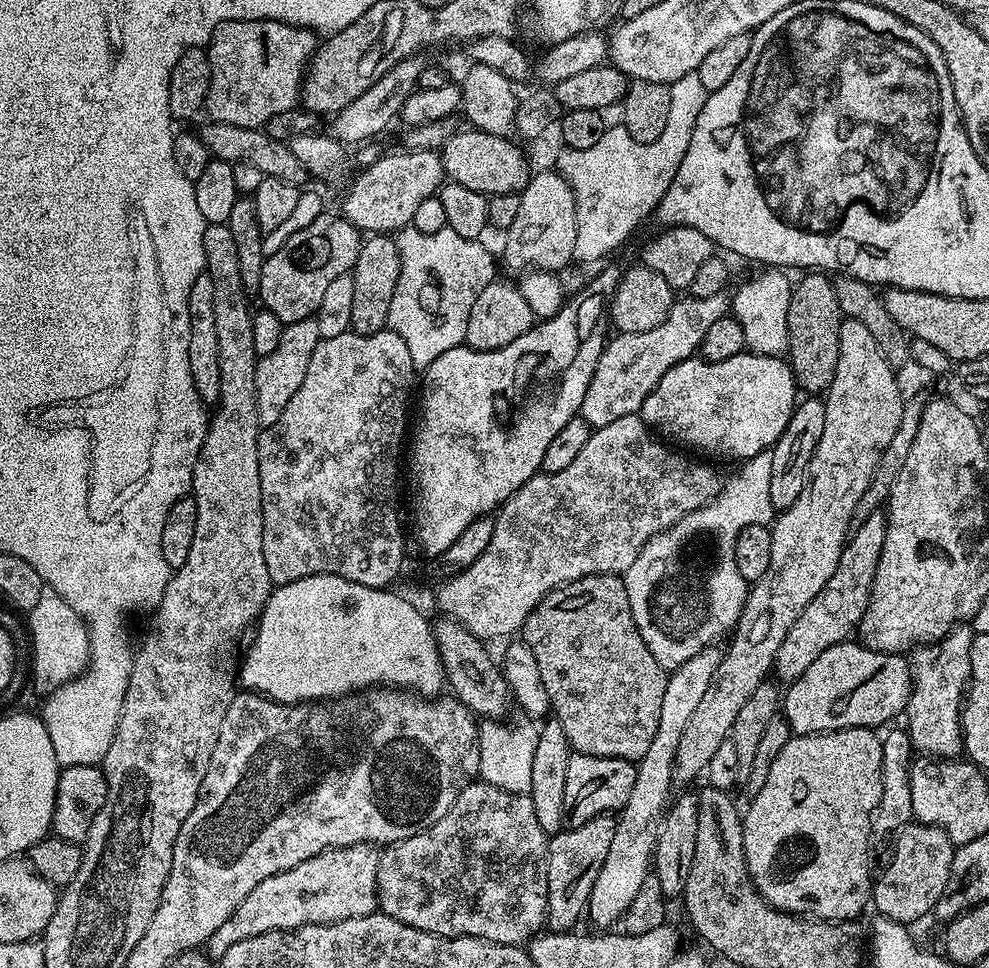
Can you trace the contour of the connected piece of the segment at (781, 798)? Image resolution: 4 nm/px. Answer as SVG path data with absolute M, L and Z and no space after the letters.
M843 728L837 732L811 732L805 736L793 735L782 746L778 758L770 762L770 774L766 774L766 782L762 790L758 790L756 796L747 801L748 812L743 813L744 821L744 853L746 854L746 866L750 878L754 882L756 892L762 894L762 898L771 908L777 908L783 912L791 912L805 918L817 920L850 920L859 917L859 912L864 907L869 907L874 883L874 871L872 864L868 861L868 844L872 839L872 814L878 806L878 798L882 794L882 746L881 737L871 728Z

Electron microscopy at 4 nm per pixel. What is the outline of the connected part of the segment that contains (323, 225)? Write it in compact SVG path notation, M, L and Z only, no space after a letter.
M325 214L314 218L314 222L298 230L298 234L290 234L278 254L264 257L258 293L258 299L264 303L261 305L285 326L315 317L316 307L322 302L330 282L349 275L356 265L361 243L360 229L345 220L343 215Z

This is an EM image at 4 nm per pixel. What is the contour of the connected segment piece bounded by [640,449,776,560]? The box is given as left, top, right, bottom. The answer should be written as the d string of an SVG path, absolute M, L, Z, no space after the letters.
M771 449L759 452L754 458L743 461L737 468L738 473L725 479L719 494L709 503L703 504L698 510L690 511L672 527L660 531L657 536L650 538L640 552L652 552L650 560L674 560L682 554L694 541L696 536L706 532L711 543L717 544L722 538L726 554L734 558L734 542L740 531L746 526L769 525L775 519L776 509L770 501L770 477L773 466Z

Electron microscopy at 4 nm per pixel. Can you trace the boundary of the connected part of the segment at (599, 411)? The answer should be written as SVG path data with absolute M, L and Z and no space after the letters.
M685 295L685 300L677 299L673 303L670 314L654 330L646 330L642 334L613 335L605 343L602 358L598 358L598 366L594 370L594 378L590 378L590 386L586 390L586 398L582 398L578 416L587 422L589 429L610 426L610 422L618 418L637 415L640 407L648 400L648 395L660 384L664 375L671 373L677 366L693 359L697 355L702 337L706 329L718 318L729 315L730 300L727 295L712 297L696 297Z

